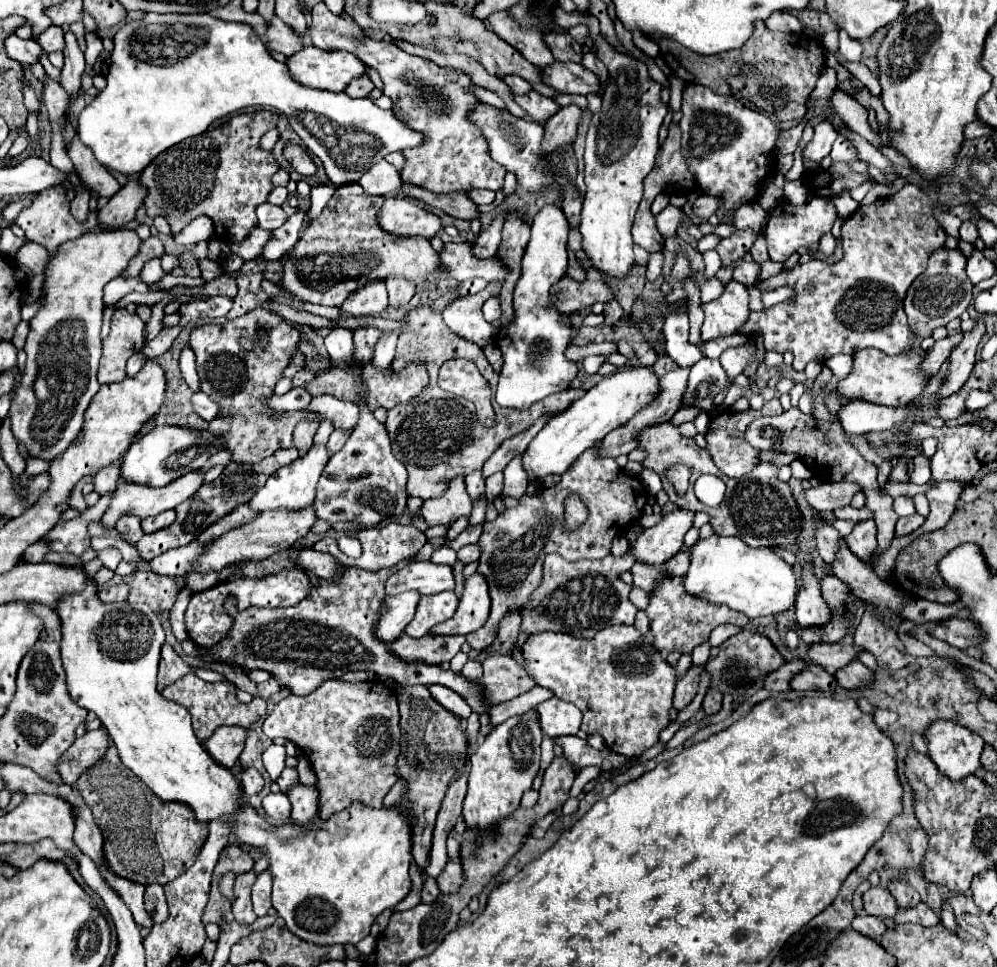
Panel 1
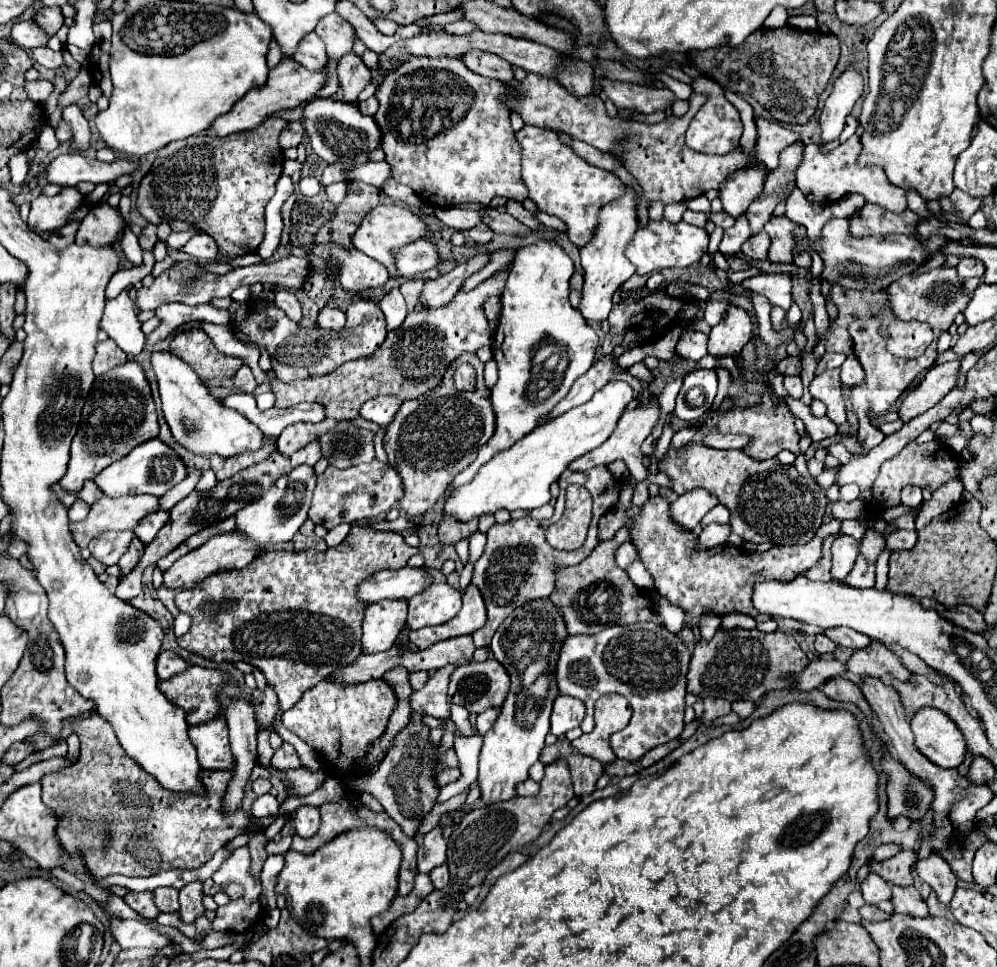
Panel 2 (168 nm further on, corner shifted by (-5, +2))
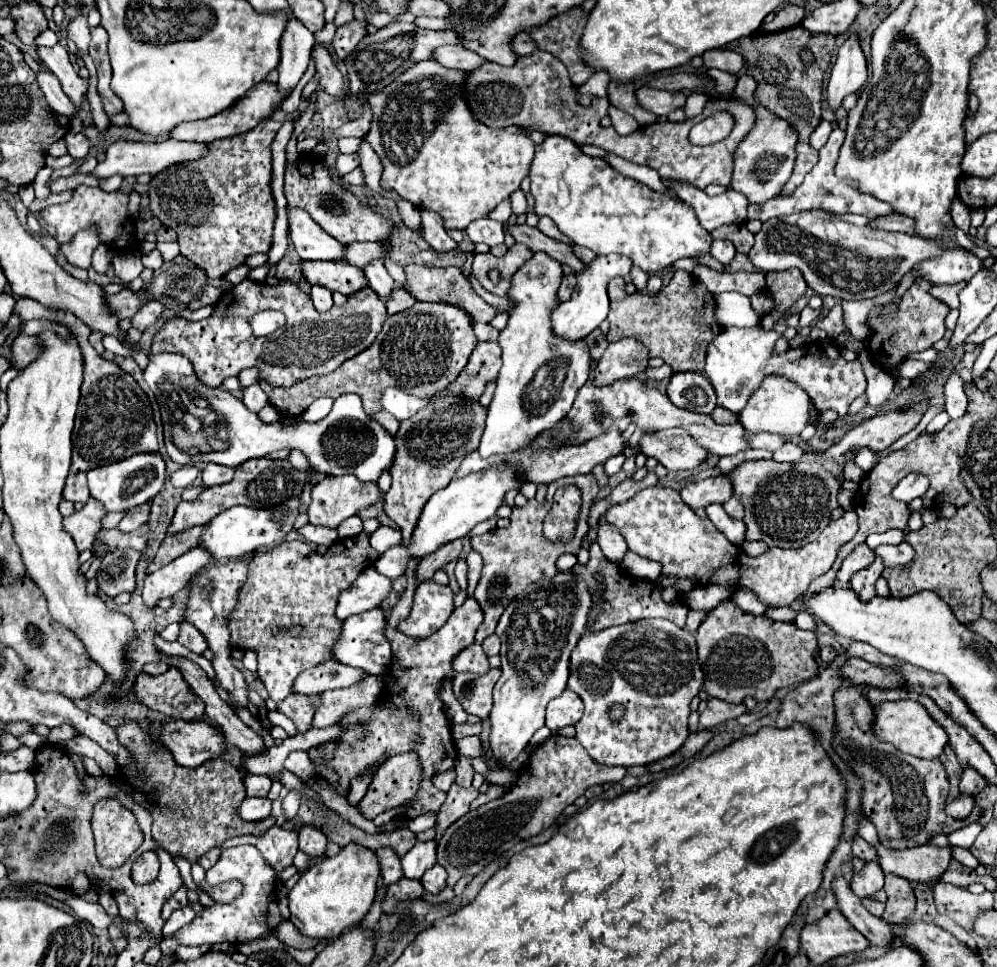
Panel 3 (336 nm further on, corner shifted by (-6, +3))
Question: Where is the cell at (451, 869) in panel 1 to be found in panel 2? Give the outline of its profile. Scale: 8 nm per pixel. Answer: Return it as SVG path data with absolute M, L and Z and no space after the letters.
M443 864L443 866L439 866L439 868L433 868L433 870L429 872L429 878L431 878L431 882L433 882L435 888L443 888L443 886L449 882L447 866Z

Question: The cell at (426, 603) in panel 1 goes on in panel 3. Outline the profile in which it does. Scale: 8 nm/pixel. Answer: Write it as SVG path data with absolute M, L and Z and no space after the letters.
M424 581L416 587L412 613L400 623L400 631L412 637L428 637L438 631L454 611L454 593L448 585Z

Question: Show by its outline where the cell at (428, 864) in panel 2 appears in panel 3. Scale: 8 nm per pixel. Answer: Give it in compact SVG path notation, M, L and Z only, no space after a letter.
M418 841L402 859L404 877L420 879L424 871L436 865L436 841Z

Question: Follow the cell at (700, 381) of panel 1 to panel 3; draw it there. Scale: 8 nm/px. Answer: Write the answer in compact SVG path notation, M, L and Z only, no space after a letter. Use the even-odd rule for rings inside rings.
M674 373L672 379L670 379L670 385L668 385L668 397L680 409L690 409L690 411L700 411L700 413L712 413L714 407L716 407L714 389L712 389L710 381L704 375L700 375L700 373ZM688 387L702 387L704 389L704 393L708 395L708 401L706 401L704 407L692 409L692 403L684 397L684 393L686 393Z

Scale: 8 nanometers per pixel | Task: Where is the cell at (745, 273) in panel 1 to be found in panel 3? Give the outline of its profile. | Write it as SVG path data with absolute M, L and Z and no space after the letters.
M714 241L710 253L712 253L712 257L716 257L720 263L728 265L728 263L734 259L736 249L734 249L734 245L732 245L730 241Z

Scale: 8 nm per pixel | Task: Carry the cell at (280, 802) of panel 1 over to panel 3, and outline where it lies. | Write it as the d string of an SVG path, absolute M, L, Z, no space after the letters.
M248 797L242 801L238 813L246 821L262 821L270 815L272 811L272 801L268 797Z

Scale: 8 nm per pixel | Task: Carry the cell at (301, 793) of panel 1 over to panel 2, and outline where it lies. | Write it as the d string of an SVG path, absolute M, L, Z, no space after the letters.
M301 806L293 814L293 830L301 838L311 838L319 830L321 818L319 818L319 808L315 806Z

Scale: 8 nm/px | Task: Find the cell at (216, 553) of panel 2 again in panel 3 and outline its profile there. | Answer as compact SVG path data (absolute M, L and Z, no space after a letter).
M194 547L188 553L174 559L172 563L158 569L156 573L148 575L142 591L146 605L156 605L158 599L176 595L182 587L188 585L188 579L192 579L192 575L196 575L200 567L208 567L208 563L212 561L214 559L208 557L204 547Z

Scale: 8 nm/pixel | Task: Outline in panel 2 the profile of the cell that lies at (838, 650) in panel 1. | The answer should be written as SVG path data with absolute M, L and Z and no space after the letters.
M871 642L863 652L853 652L853 656L847 660L847 672L855 676L873 676L879 680L885 676L901 682L911 680L911 672L905 668L901 658L879 642Z

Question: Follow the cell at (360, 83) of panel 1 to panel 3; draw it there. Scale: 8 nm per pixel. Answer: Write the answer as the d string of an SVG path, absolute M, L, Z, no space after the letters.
M352 21L350 25L338 27L336 37L334 37L334 51L342 61L346 61L358 47L358 43L364 39L366 29L360 21Z

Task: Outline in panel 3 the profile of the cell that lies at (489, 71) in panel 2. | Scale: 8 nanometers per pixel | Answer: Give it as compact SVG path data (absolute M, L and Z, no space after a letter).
M444 45L436 49L436 61L442 63L444 67L456 67L470 71L472 67L480 67L480 63L486 63L486 59L480 59L474 51L468 51L462 45Z

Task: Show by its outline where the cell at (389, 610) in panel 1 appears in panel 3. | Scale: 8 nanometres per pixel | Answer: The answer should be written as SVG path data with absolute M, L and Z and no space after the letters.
M376 607L372 611L364 611L360 615L350 615L344 621L342 627L342 635L338 639L338 643L332 649L332 655L336 661L346 663L346 665L354 665L354 667L362 667L366 669L370 675L380 675L388 671L388 663L392 661L392 647L384 635L386 631L386 613L382 607Z

